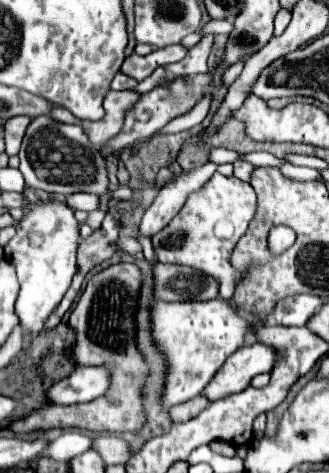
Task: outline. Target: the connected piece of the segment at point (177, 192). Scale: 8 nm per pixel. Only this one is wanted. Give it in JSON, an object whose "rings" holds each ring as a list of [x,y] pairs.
{"rings":[[[207,162],[199,168],[193,168],[189,172],[183,172],[179,176],[175,176],[175,180],[165,184],[159,190],[153,204],[145,210],[143,220],[139,224],[141,232],[145,236],[153,236],[161,228],[165,228],[171,222],[171,218],[183,208],[189,194],[201,190],[207,184],[207,180],[213,176],[215,168],[217,166],[213,162]]]}

